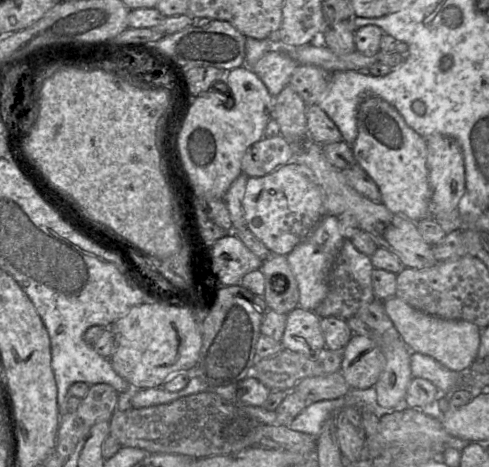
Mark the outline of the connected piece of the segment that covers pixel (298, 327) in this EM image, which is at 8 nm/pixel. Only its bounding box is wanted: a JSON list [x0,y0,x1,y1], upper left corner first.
[281,307,325,355]

